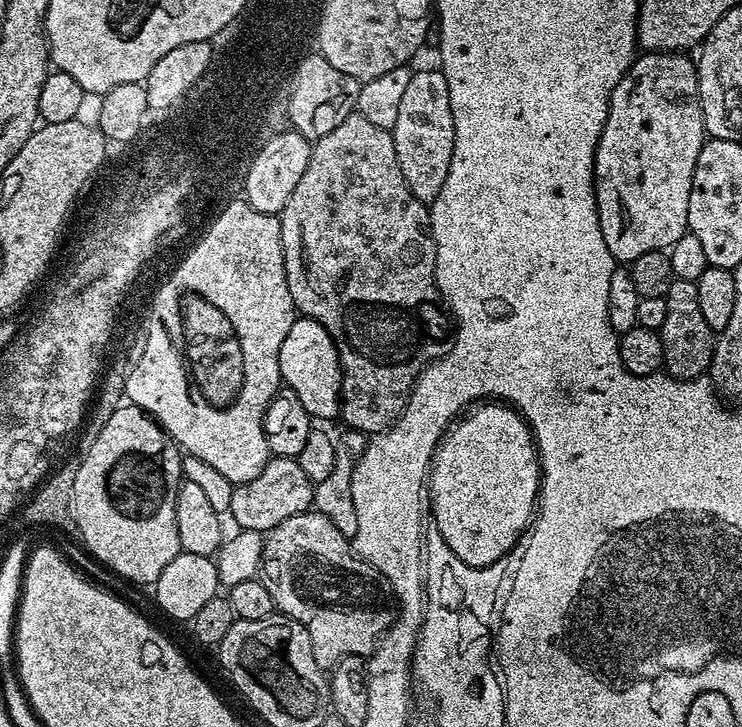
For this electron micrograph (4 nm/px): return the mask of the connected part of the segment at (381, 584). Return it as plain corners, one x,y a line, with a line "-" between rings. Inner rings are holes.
309,510
302,514
294,514
294,518
286,518
286,522
282,522
278,526
274,526
264,536
264,549
262,550
262,562
258,573
259,579
263,580
266,590
270,590
270,598
274,598
276,608
285,616
289,616
291,620
297,620
304,627
306,634
310,634
310,646
314,650
314,658
318,662
318,666
328,670
335,665
341,656
362,656
369,657
376,645
379,644
381,636
385,630
392,625
393,620
398,615
398,605
392,595
392,587
390,582
386,582
386,578
378,570
374,570
374,566
370,566
352,546
349,537
342,534
342,530
338,530
338,526
334,526
334,522
330,522
330,518
326,518
321,512

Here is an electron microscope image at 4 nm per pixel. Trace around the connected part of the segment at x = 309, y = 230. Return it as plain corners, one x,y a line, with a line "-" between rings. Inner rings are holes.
355,111
342,118
340,125
334,126
330,134
313,143
306,171
298,181
298,186
294,186
294,194
290,194
290,202
286,202
286,206
278,214
290,298
300,316
308,316
314,322
326,326
326,330
332,335
340,355
340,367
344,369
340,391
342,397
340,416
348,423
349,429
361,434
375,434
392,427
400,419
406,403
405,397
416,385
421,370
435,360
442,359
452,349
454,324
445,305
441,303
440,292
436,290
436,247
428,227
428,210
429,205
423,200
414,198
410,194
410,186
406,186
406,178
402,178
402,170
398,166
398,154
394,154
394,138
391,131
382,126
374,126
374,122
362,118
359,112

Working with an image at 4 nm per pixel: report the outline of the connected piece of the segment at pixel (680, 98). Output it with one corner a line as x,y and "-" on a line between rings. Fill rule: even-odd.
645,51
643,54
637,55
633,60
632,65
628,68
628,73
622,77
618,82
618,86
614,86
614,94
610,98
608,103
608,113
606,114
606,126
602,130
600,135
600,141
596,147
596,161
594,162
594,170
592,171
594,177
594,183
596,185
596,209
598,210
598,218
600,219
600,225
602,226
602,238
606,238
606,246
610,250
610,254
618,262
631,262
642,258
642,254
650,254
651,252
663,252
671,248
674,242
678,242
678,238
682,238
684,233
688,231
688,211
690,210
690,190
692,189
692,179
694,178
694,166
698,162
698,154
702,150
704,141
706,139
706,133
704,131
704,119
702,118
702,110
700,109
700,95
698,94
698,82
696,81
696,66
690,59
687,60
687,55
680,52
649,52

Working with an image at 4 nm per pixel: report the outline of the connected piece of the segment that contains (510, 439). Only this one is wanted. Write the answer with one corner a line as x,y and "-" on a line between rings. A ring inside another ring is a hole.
484,402
471,409
466,415
463,415
449,430
441,440
436,452
432,457
432,466
429,468
428,479
428,500
430,503
430,512
432,508
432,522
438,526
439,533
450,550
457,554
462,562
475,568
484,568
486,565
492,565
494,561
511,551
522,532
527,531
531,520
533,519
538,499
539,485
542,479
542,473
539,466
539,453
536,451
535,439
531,433
527,421
516,410
509,405
500,402

